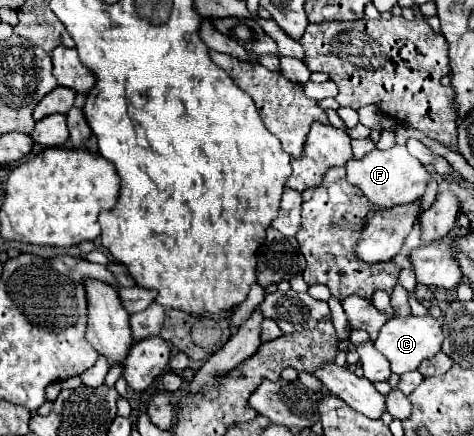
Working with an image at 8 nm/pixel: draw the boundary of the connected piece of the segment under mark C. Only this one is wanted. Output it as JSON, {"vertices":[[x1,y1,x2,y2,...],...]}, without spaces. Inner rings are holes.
{"vertices":[[408,315,408,317,394,317,386,321,386,325,378,333,378,339,374,341,374,347,390,361,392,373,402,375,406,371,416,371,420,361,434,357,440,351,442,341,444,341,444,335,438,319,430,315,422,315,422,317]]}

